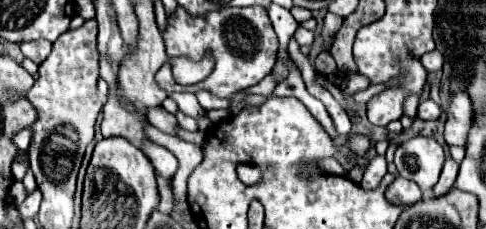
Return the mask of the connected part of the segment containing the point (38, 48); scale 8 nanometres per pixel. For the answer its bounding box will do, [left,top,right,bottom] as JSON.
[21,40,51,64]

